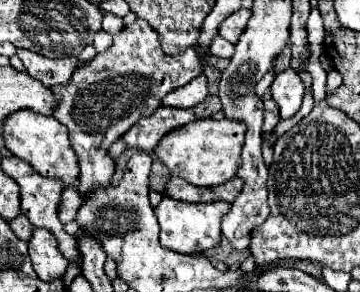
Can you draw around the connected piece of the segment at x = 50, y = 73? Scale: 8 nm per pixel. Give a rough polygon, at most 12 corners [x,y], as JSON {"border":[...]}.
{"border":[[17,49],[27,73],[47,87],[67,83],[75,57],[47,59]]}

